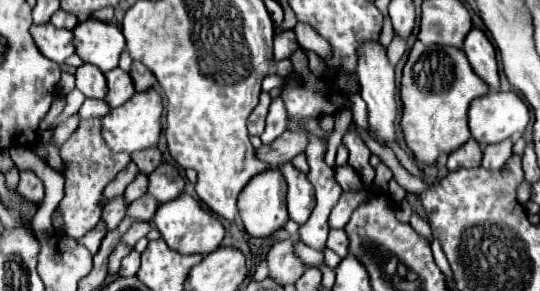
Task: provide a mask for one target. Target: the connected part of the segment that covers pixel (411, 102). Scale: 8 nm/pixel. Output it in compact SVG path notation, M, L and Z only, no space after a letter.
M417 40L403 68L399 90L405 106L401 128L415 158L419 162L433 164L441 152L449 154L461 148L471 138L471 132L467 128L469 104L473 98L485 96L487 92L489 86L473 72L461 48L425 46Z

